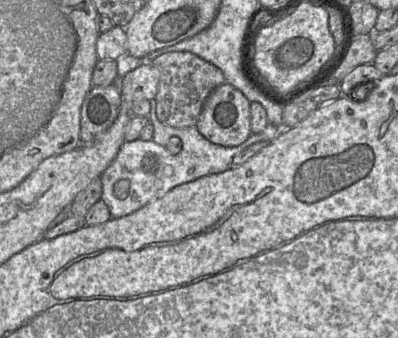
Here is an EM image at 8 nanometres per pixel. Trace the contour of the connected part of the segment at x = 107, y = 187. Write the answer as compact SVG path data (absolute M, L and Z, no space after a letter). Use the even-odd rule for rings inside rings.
M156 99L150 100L150 104L151 110L147 119L154 128L153 140L143 141L139 138L125 141L116 158L101 175L101 200L107 205L112 218L133 214L177 186L230 169L236 155L253 144L271 142L283 129L268 124L261 133L252 133L242 144L225 147L207 140L196 127L174 128L163 124L157 118ZM173 136L182 141L179 154L172 154L165 147Z

